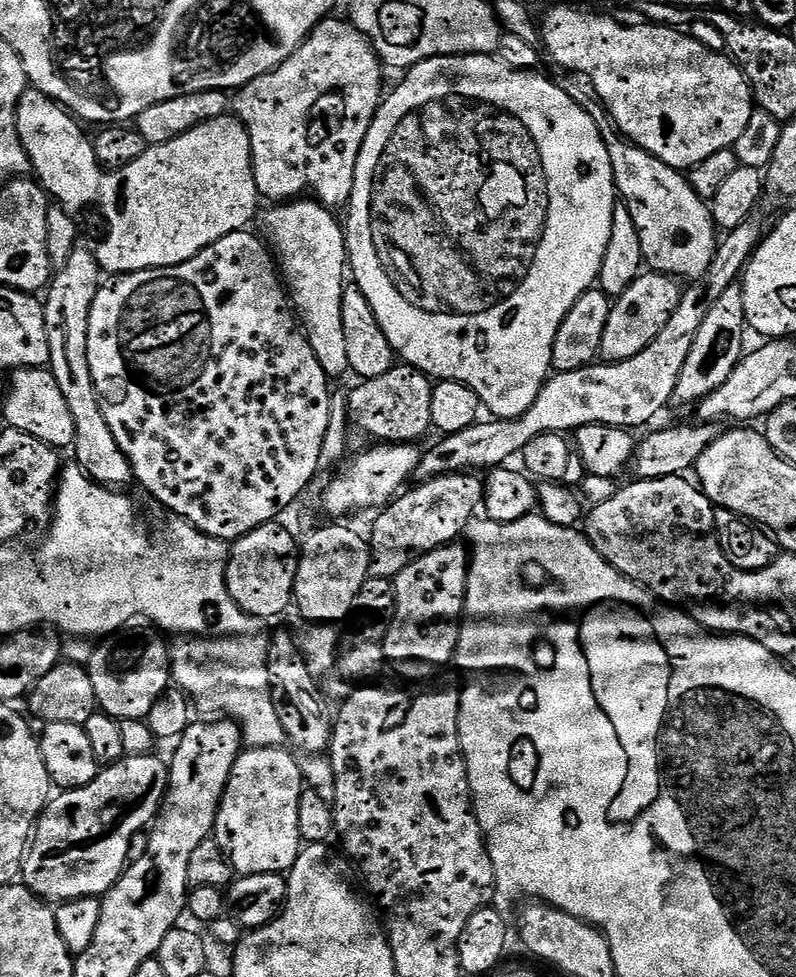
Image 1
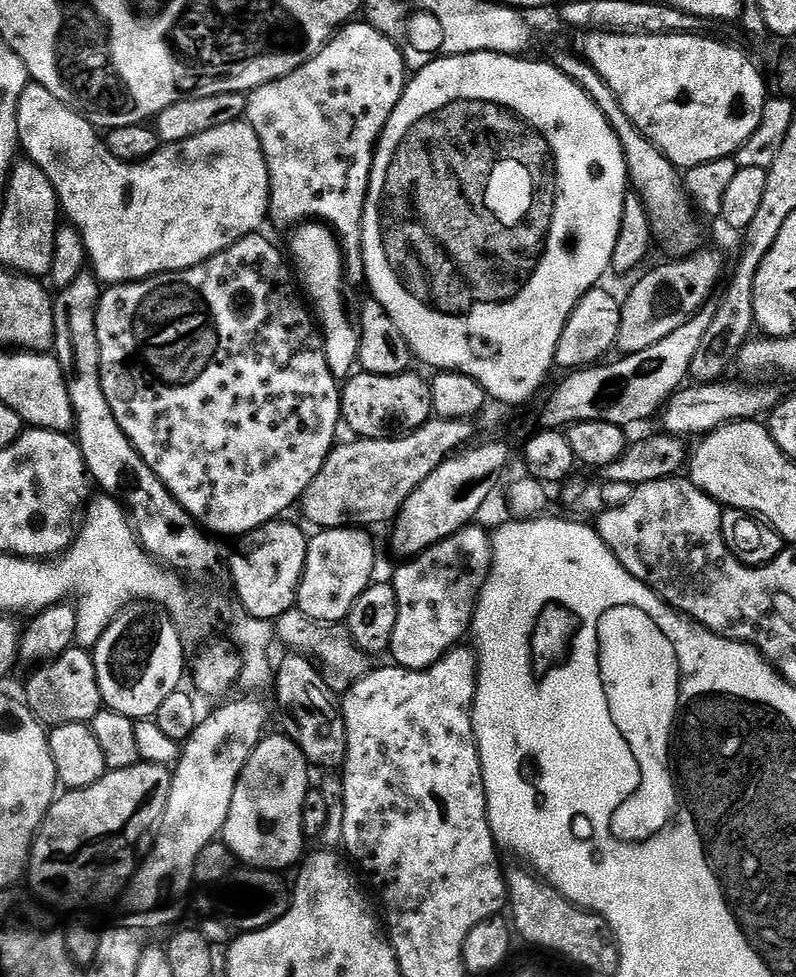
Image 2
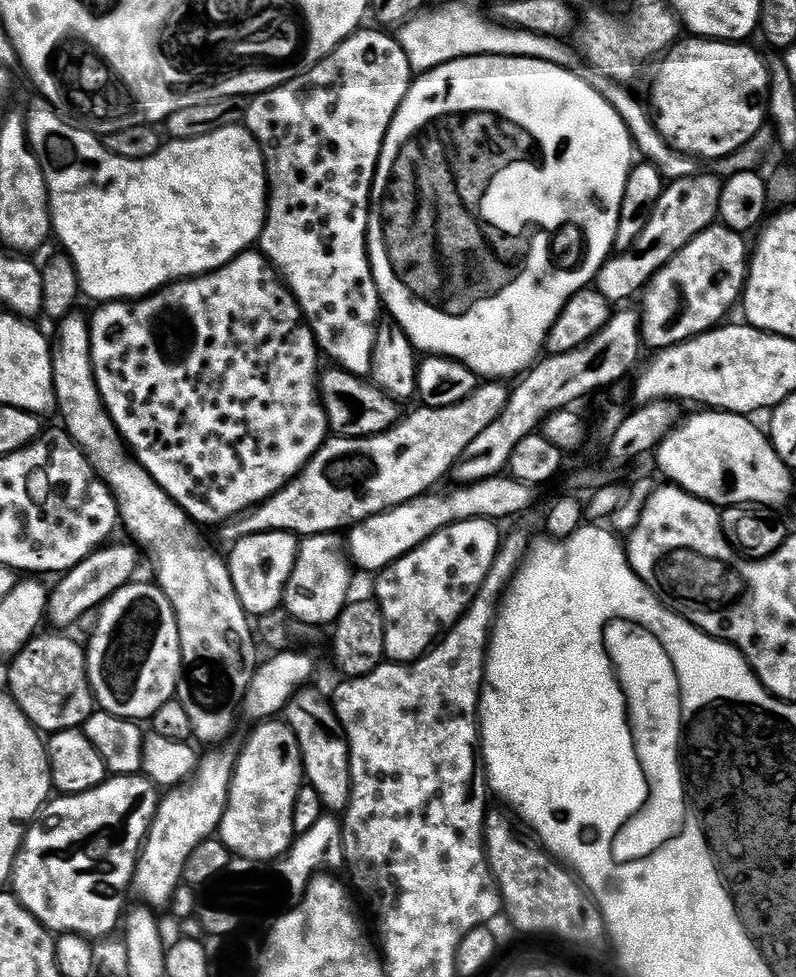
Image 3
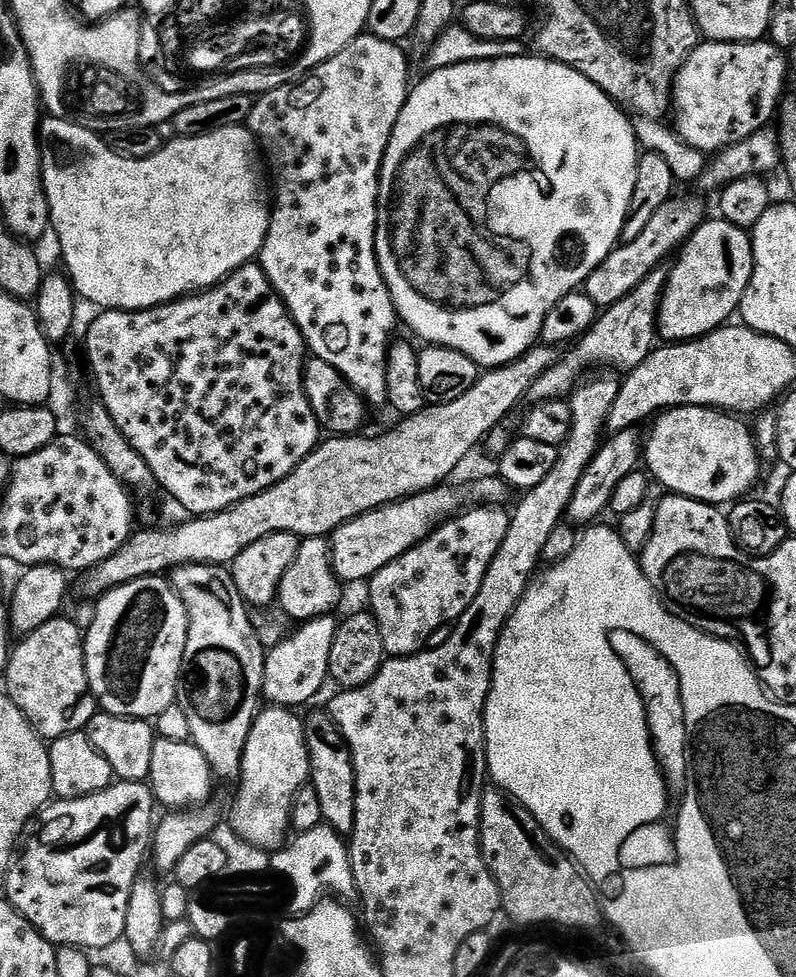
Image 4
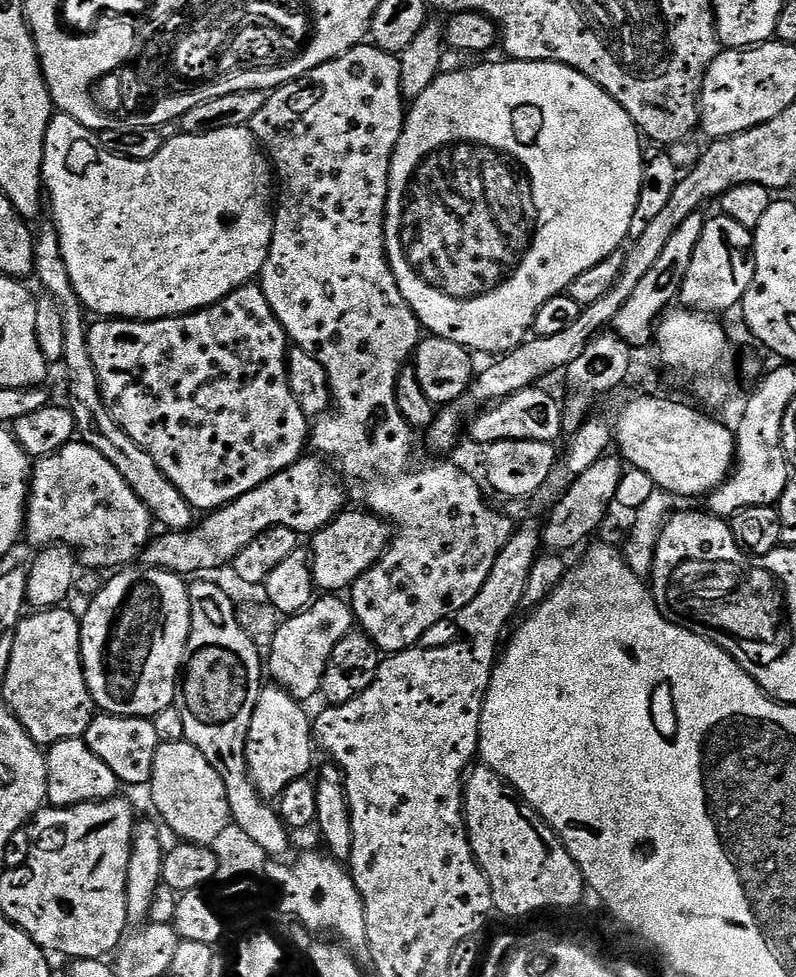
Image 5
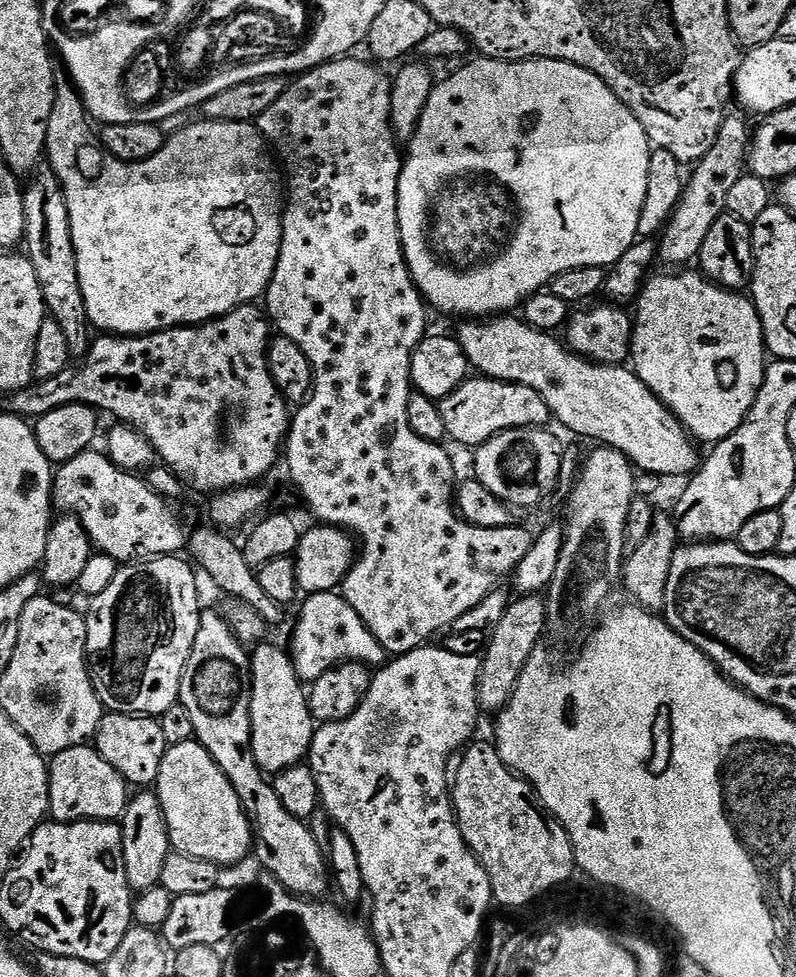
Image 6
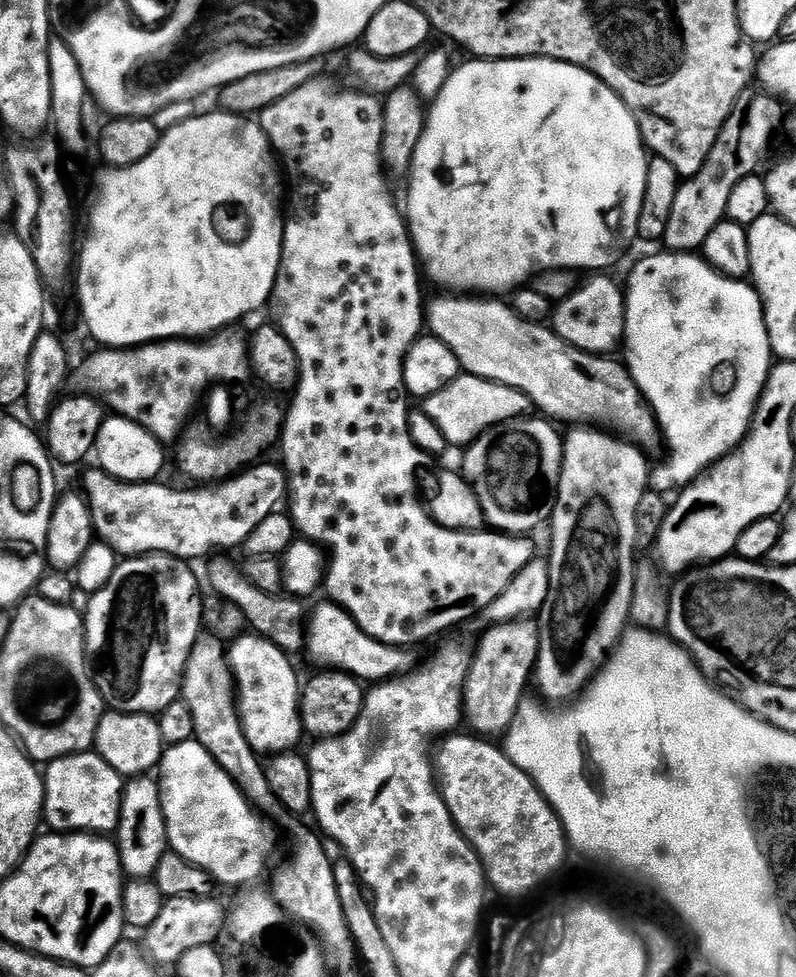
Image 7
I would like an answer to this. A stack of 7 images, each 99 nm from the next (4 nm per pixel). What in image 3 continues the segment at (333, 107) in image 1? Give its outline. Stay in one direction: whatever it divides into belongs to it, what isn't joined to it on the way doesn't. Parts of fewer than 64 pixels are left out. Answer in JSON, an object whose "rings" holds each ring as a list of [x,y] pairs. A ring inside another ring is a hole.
{"rings":[[[357,30],[351,36],[347,36],[325,60],[319,60],[313,68],[303,72],[301,76],[295,76],[290,82],[272,88],[269,92],[255,93],[248,100],[246,127],[248,133],[258,142],[264,155],[264,166],[268,170],[268,217],[258,241],[259,251],[263,252],[267,260],[272,263],[273,268],[279,272],[281,280],[292,292],[293,298],[299,302],[304,312],[304,319],[308,321],[312,333],[316,335],[319,351],[327,359],[329,356],[330,359],[336,360],[332,362],[343,368],[345,372],[353,372],[356,376],[368,378],[372,374],[376,330],[382,320],[380,291],[372,273],[372,263],[368,261],[368,205],[372,198],[372,183],[376,177],[376,167],[384,139],[392,124],[392,119],[396,116],[397,110],[402,106],[412,86],[414,73],[395,35],[387,36],[384,32],[364,31]]]}

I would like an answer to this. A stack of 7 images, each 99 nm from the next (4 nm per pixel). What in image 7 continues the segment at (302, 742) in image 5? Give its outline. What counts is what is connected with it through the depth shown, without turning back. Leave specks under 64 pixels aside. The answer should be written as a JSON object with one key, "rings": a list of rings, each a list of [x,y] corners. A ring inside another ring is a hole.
{"rings":[[[255,634],[237,636],[228,648],[228,663],[232,665],[232,676],[236,679],[240,721],[250,746],[258,754],[291,752],[302,737],[302,680],[296,677],[296,668],[288,660],[291,660],[289,653],[283,648]]]}

